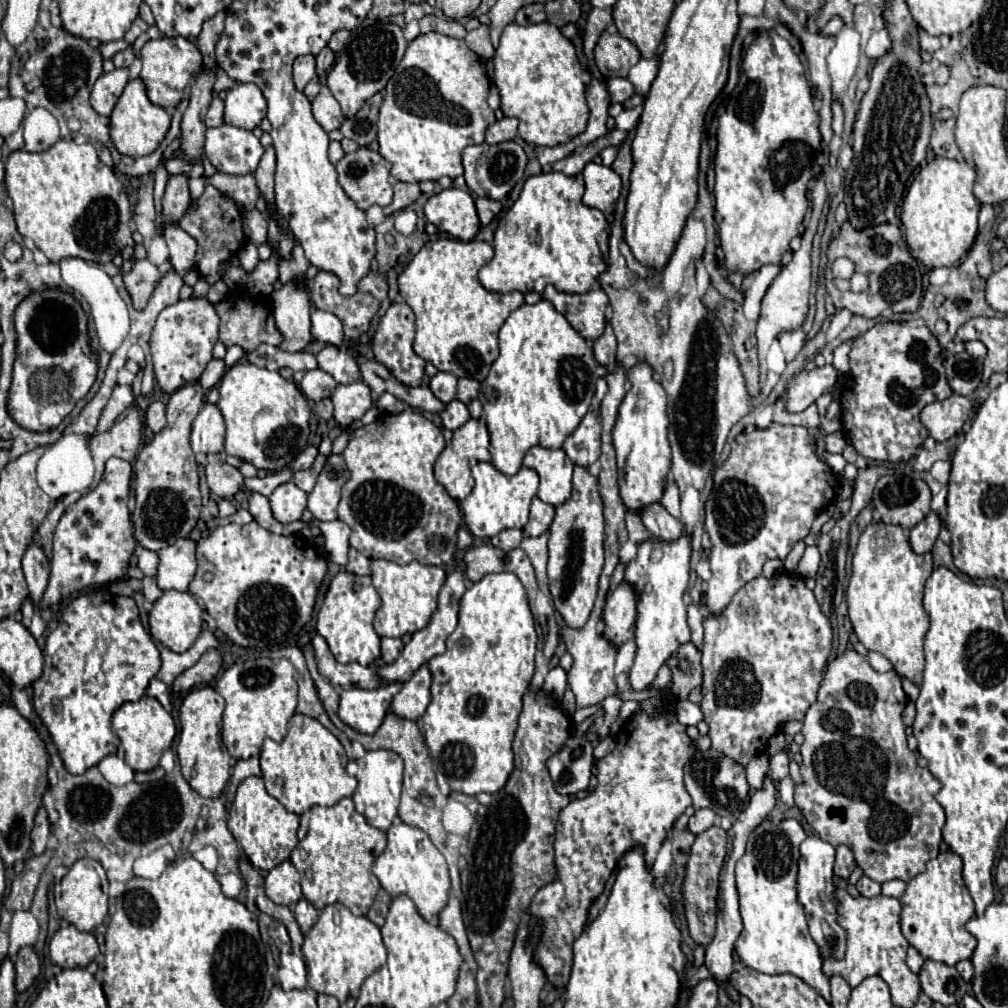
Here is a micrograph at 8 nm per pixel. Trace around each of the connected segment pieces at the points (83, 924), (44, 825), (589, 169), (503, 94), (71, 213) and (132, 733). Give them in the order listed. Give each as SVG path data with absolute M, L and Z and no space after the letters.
M78 859L60 885L59 916L80 931L94 931L108 915L108 895L102 891L92 859Z
M44 809L38 811L36 815L36 821L34 821L34 829L32 829L32 855L42 855L46 851L46 843L48 843L48 837L50 837L50 821L48 821L48 815Z
M588 163L582 171L586 193L582 197L584 205L606 211L620 197L620 177L600 163Z
M510 23L494 55L494 77L500 89L500 109L506 117L520 121L518 135L540 147L568 143L586 129L588 105L576 49L556 25L538 23L520 27Z
M60 139L48 151L28 153L14 151L6 161L6 191L12 199L16 227L22 237L28 237L36 243L36 247L52 261L58 263L66 257L80 257L86 261L108 263L116 253L120 253L126 245L134 245L130 231L132 205L124 191L124 185L116 179L114 171L106 167L96 153L92 143L78 145L76 141Z
M144 695L136 703L124 703L114 715L112 715L112 731L120 737L120 745L116 749L119 757L123 757L138 773L138 771L152 771L158 767L158 761L166 749L170 749L174 735L176 735L176 725L172 715L154 699Z

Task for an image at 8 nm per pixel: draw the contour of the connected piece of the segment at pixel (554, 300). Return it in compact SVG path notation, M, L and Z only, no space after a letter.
M548 285L542 297L548 299L556 307L556 311L562 313L584 339L596 339L604 331L606 327L604 311L608 305L608 297L600 287L590 289L588 293L582 295L570 295Z

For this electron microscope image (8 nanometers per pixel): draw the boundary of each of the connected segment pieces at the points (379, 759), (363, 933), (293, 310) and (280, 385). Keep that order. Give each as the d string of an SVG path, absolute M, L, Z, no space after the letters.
M378 749L378 751L366 751L362 759L350 761L346 767L348 775L354 775L358 779L358 787L354 793L354 803L356 811L366 817L366 821L372 827L378 827L386 831L392 825L392 819L398 813L400 805L400 789L402 789L402 759L388 751L388 749Z
M342 903L326 905L320 911L316 925L304 937L302 953L304 953L304 959L306 959L306 965L308 965L308 987L314 989L316 993L334 995L340 1003L344 1003L348 997L358 997L358 991L360 991L360 985L364 983L364 979L368 975L372 975L378 967L382 967L384 961L386 961L386 947L382 943L380 929L372 921L368 921L366 917L352 915Z
M286 283L280 291L272 293L274 299L274 319L282 333L280 349L288 353L304 351L312 343L312 323L310 323L310 299L302 287Z
M240 361L224 373L218 391L220 391L218 409L222 411L222 417L226 421L226 445L224 445L226 455L234 455L242 461L248 461L256 469L278 471L282 467L288 467L290 461L306 447L308 421L310 421L308 399L302 395L302 391L296 387L296 383L280 377L278 371L260 369L248 361Z

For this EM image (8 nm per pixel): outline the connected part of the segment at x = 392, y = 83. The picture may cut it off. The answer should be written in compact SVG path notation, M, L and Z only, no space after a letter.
M426 33L416 37L404 59L400 61L396 73L386 85L384 103L378 117L378 143L380 155L392 163L390 173L398 181L420 183L420 181L438 181L440 177L458 177L462 175L462 151L468 145L478 145L484 141L484 131L494 123L494 111L486 103L488 97L488 77L484 73L484 59L468 49L464 39L454 39L442 33Z

